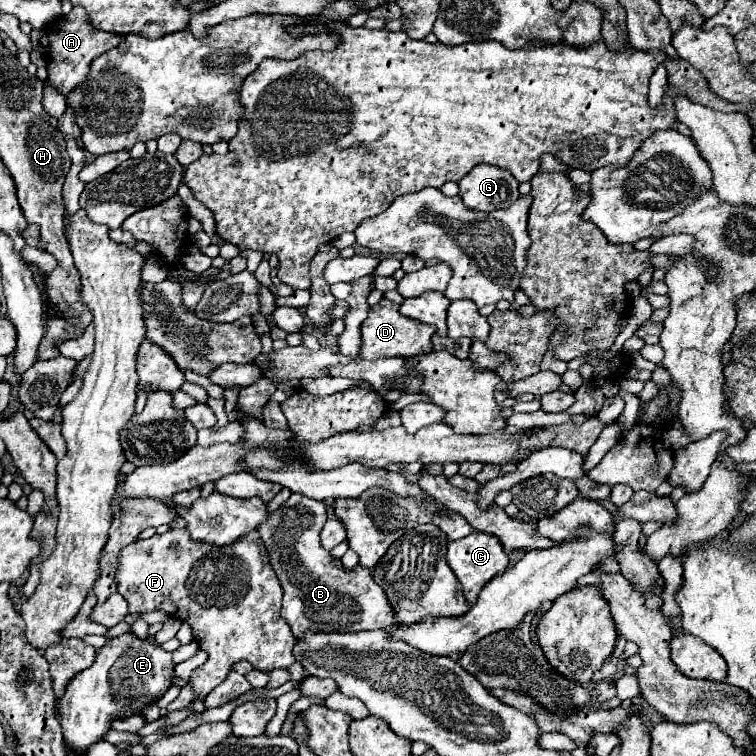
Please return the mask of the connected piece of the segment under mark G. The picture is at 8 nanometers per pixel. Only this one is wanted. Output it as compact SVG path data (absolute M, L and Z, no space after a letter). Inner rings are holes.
M475 165L459 181L459 197L469 209L507 209L519 199L517 187L519 183L509 169L493 165Z

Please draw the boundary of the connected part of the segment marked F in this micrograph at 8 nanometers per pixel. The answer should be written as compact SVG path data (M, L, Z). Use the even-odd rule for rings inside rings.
M169 529L161 535L153 535L149 539L135 541L127 545L121 553L121 567L117 569L117 585L119 593L129 601L129 613L143 611L165 611L185 623L191 625L193 637L203 651L207 651L209 659L201 667L193 669L191 683L195 691L195 713L205 711L203 699L221 685L231 671L235 661L249 661L253 667L263 671L273 671L277 667L291 667L295 663L293 647L297 639L285 619L281 617L281 597L283 589L277 579L277 573L269 561L269 553L265 543L259 539L259 533L249 533L241 543L233 543L233 547L213 547L211 543L197 543L189 539L189 531L185 529Z

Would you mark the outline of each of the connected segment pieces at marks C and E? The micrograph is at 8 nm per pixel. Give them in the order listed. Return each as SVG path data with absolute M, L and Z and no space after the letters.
M473 531L471 535L449 543L447 563L449 563L449 567L453 569L453 573L457 575L457 579L461 581L461 585L463 585L463 595L465 595L467 603L473 605L475 599L477 599L477 595L479 595L479 591L483 589L483 585L485 585L487 581L491 581L495 575L499 575L499 573L503 573L503 571L507 569L509 557L507 557L507 553L505 553L501 541L499 541L495 535Z
M133 633L115 637L105 647L97 649L95 663L91 667L87 667L85 671L81 671L77 677L73 677L71 683L65 687L65 693L57 701L57 711L59 711L67 749L75 751L77 755L85 755L91 745L99 743L105 737L105 733L111 731L111 723L115 719L121 719L121 717L127 717L133 713L141 713L147 705L151 705L159 697L163 697L163 693L171 687L173 667L175 667L175 663L171 659L171 653L163 651L159 645L155 645L151 641L141 641Z

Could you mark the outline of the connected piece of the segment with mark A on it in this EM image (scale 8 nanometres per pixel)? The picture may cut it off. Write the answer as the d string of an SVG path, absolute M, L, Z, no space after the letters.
M73 7L73 11L69 15L63 15L57 23L53 23L47 29L47 41L49 45L45 47L45 57L47 57L47 73L49 73L49 85L61 93L63 97L69 97L77 85L81 85L91 71L91 63L97 55L117 47L121 43L121 35L113 35L113 33L105 33L97 27L93 27L87 19L87 15L79 9Z

